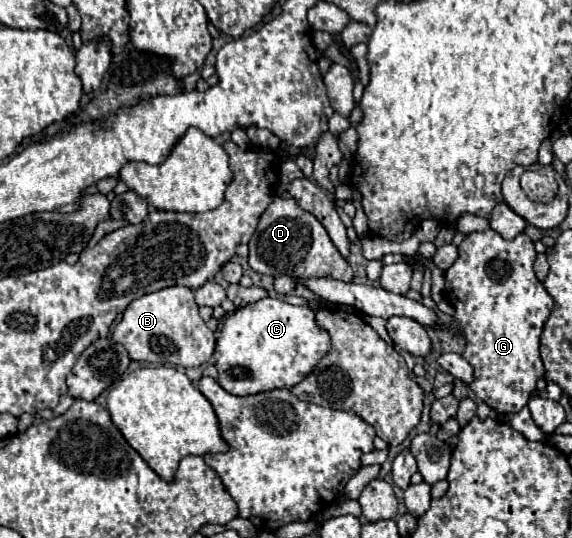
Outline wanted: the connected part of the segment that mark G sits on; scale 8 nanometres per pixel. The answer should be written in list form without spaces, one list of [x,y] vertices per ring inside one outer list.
[[[486,229],[486,231],[482,231],[482,233],[470,233],[470,235],[466,235],[464,241],[458,245],[458,259],[454,261],[454,265],[452,265],[450,269],[444,271],[444,279],[446,279],[446,285],[444,285],[444,299],[454,307],[454,311],[456,311],[456,313],[454,313],[454,323],[456,323],[454,329],[462,331],[462,337],[464,337],[464,341],[466,341],[466,349],[464,349],[464,353],[462,353],[462,357],[464,357],[468,363],[472,363],[472,369],[474,369],[474,379],[472,379],[472,383],[468,383],[468,387],[474,391],[474,395],[476,395],[478,399],[482,399],[488,407],[496,409],[500,415],[512,415],[512,413],[518,413],[522,407],[526,407],[528,397],[530,397],[532,391],[536,389],[538,379],[544,377],[544,365],[542,365],[542,359],[540,359],[538,341],[540,341],[542,327],[544,327],[544,323],[546,323],[546,319],[548,319],[548,315],[550,315],[550,311],[552,311],[552,307],[554,307],[554,301],[552,301],[552,297],[546,293],[544,285],[536,279],[534,269],[532,269],[534,261],[536,261],[534,243],[532,243],[532,239],[530,239],[526,233],[520,233],[520,235],[516,235],[514,239],[508,241],[508,239],[504,239],[502,235],[498,235],[494,229]]]

